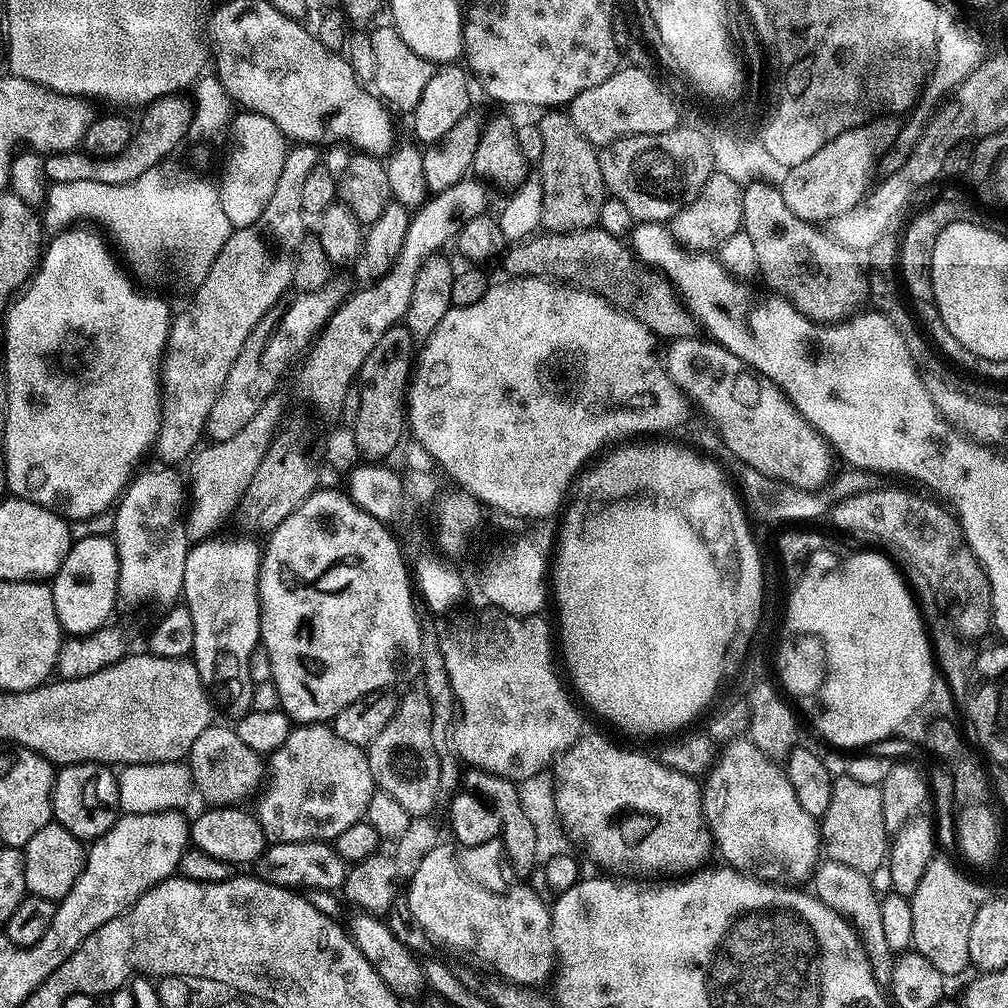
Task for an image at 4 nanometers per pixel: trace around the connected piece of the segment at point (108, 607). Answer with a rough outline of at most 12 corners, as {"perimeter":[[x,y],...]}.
{"perimeter":[[111,535],[73,543],[51,577],[68,634],[96,632],[118,608]]}

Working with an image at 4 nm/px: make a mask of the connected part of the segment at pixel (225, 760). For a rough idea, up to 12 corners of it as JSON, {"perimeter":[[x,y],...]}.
{"perimeter":[[209,724],[186,763],[212,806],[259,793],[265,757]]}

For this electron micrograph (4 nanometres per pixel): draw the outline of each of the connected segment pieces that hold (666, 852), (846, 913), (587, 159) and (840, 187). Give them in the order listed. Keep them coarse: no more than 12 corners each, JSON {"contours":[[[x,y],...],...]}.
{"contours":[[[584,734],[555,761],[557,814],[624,878],[703,869],[701,785]],[[825,859],[813,893],[852,925],[881,987],[895,955],[871,877]],[[567,111],[539,117],[540,223],[597,227],[597,149]],[[884,114],[783,173],[782,202],[823,225],[869,191],[902,127]]]}

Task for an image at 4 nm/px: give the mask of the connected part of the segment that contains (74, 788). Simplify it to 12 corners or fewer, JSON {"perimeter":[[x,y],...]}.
{"perimeter":[[66,764],[52,782],[55,823],[82,842],[118,819],[106,764]]}

